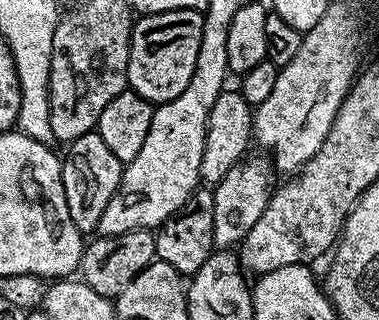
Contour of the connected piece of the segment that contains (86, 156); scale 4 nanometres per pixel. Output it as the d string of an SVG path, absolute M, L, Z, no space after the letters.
M96 132L79 136L79 140L68 143L66 150L69 151L63 154L61 175L67 208L71 212L71 220L75 220L75 228L79 228L82 235L89 236L96 231L103 208L107 208L111 196L115 196L119 188L123 164Z

